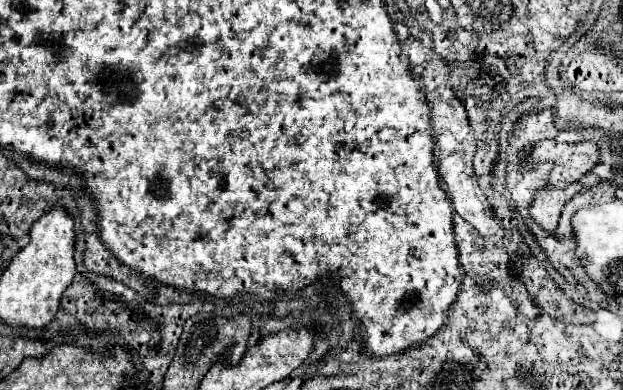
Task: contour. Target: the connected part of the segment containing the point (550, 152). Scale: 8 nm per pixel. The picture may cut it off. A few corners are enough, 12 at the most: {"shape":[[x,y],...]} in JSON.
{"shape":[[540,140],[520,150],[526,172],[552,164],[550,188],[566,188],[598,162],[592,142]]}

